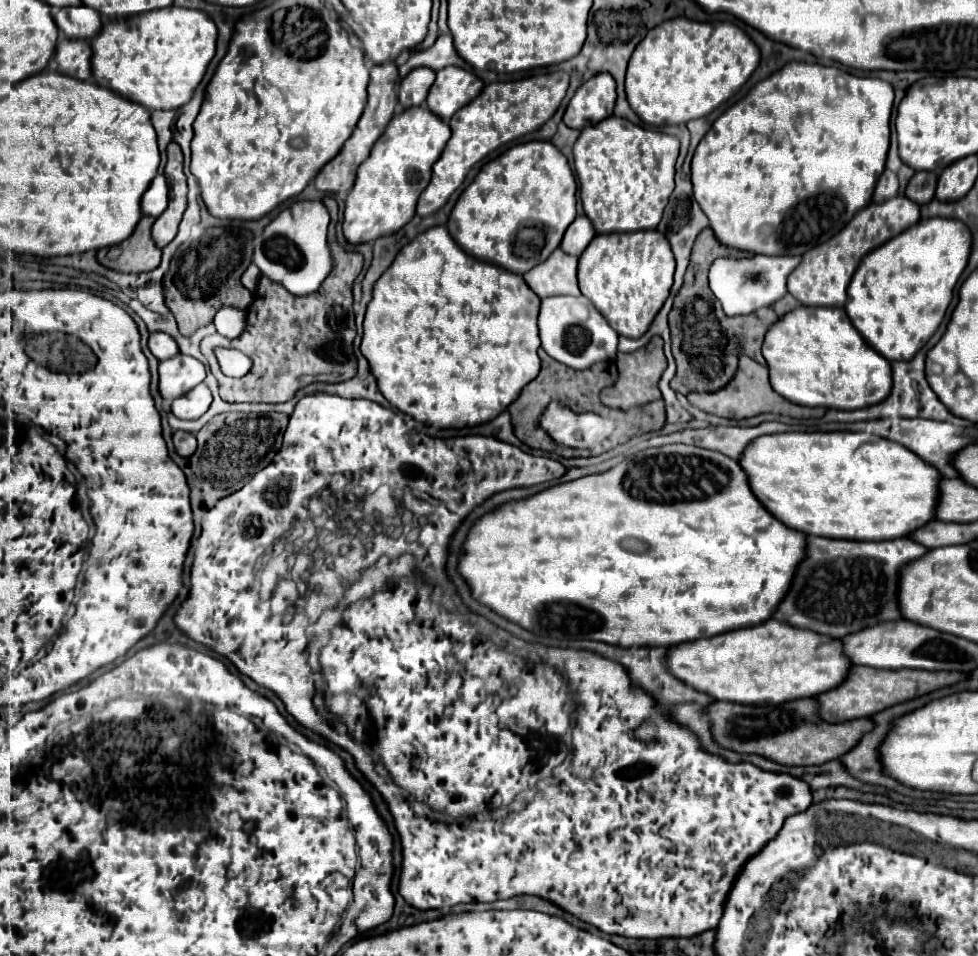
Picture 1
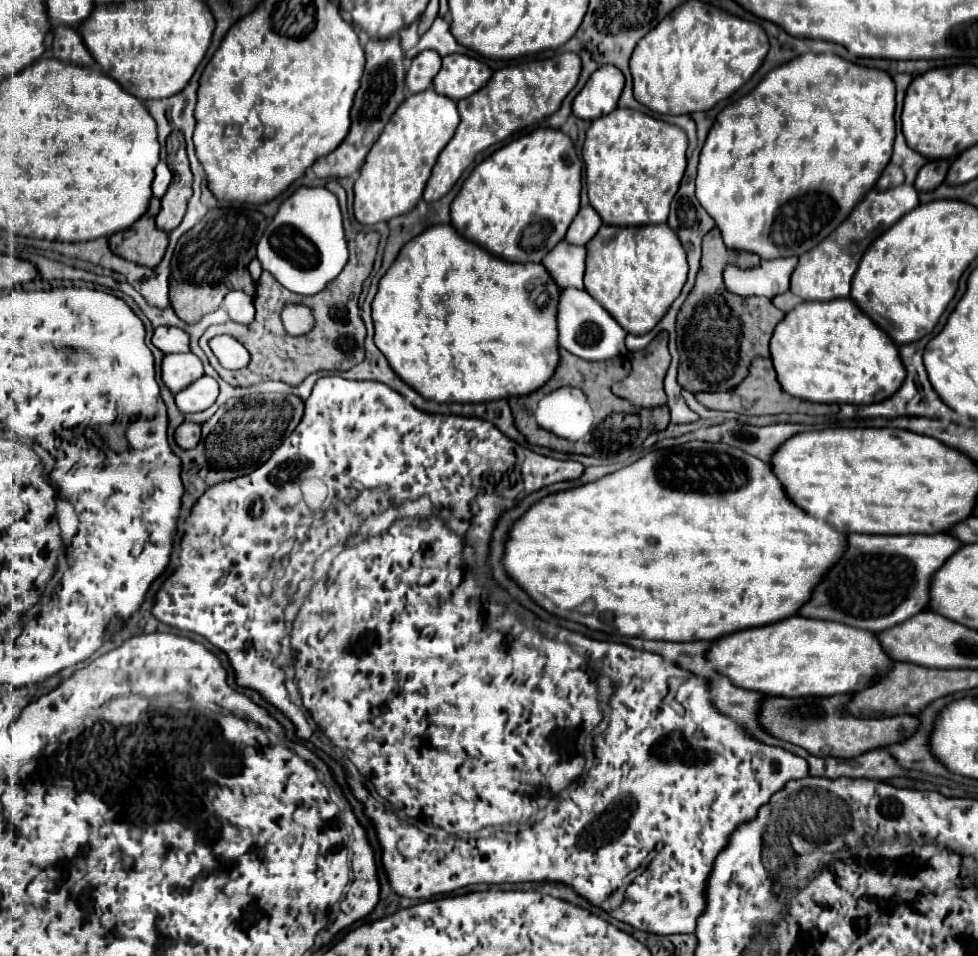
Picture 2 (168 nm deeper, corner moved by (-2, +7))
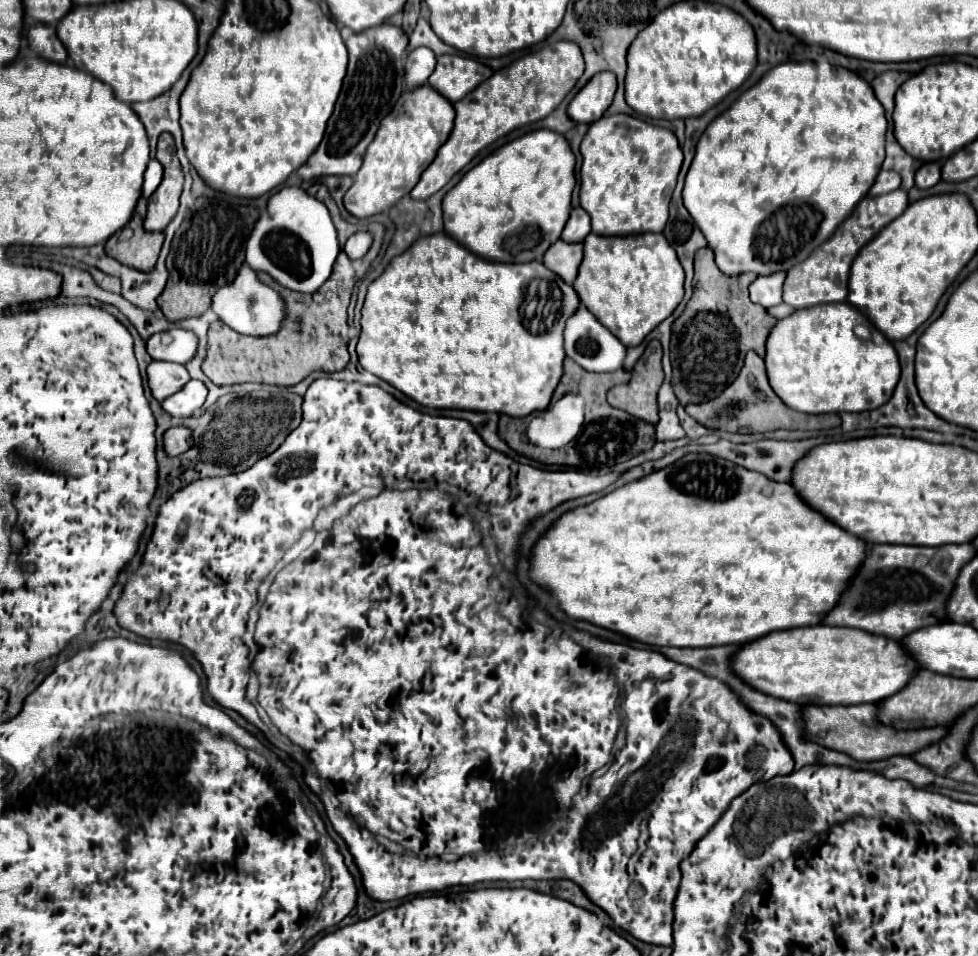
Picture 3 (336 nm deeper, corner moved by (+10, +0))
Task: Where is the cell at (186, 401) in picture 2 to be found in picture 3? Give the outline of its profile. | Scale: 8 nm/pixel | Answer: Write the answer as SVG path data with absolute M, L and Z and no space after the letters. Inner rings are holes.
M190 380L180 392L166 398L162 402L162 408L176 418L186 418L198 412L208 396L208 388L200 380Z

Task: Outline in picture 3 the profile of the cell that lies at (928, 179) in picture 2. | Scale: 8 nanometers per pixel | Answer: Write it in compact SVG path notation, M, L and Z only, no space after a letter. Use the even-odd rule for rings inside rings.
M926 162L918 168L916 172L916 186L926 190L926 188L932 188L934 184L940 182L940 162Z

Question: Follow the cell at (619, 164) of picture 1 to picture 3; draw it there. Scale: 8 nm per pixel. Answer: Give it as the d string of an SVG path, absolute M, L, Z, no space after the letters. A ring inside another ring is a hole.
M614 114L604 116L590 124L582 144L582 170L580 170L580 202L592 218L592 232L598 236L630 236L646 232L661 233L668 220L668 204L676 188L676 178L682 166L682 150L676 136L660 126L652 126L644 120Z

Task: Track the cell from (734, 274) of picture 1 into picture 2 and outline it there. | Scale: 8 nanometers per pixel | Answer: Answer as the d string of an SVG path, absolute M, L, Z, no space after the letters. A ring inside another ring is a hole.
M780 257L780 259L762 259L760 265L750 269L740 269L726 265L722 279L730 293L740 297L776 297L786 293L790 287L790 275L798 263L798 257Z

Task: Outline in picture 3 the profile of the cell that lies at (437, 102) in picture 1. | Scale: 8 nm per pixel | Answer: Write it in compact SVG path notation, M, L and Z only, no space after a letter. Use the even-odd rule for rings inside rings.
M438 56L436 70L428 78L430 86L446 96L450 102L458 102L464 94L472 92L480 82L492 76L492 68L464 56Z

